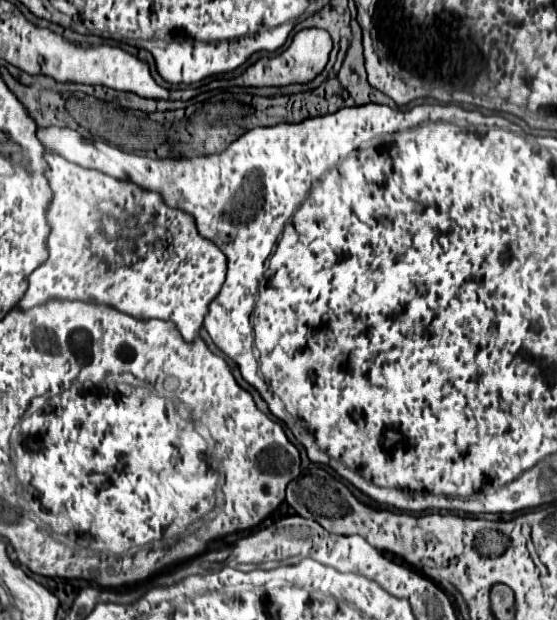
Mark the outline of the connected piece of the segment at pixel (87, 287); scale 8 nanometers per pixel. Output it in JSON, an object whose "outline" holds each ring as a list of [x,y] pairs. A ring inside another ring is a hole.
{"outline":[[[45,153],[45,161],[49,165],[45,177],[53,191],[53,201],[47,209],[47,223],[51,227],[47,237],[49,257],[29,275],[29,289],[17,303],[17,309],[27,311],[31,307],[45,305],[51,299],[91,301],[115,307],[117,311],[125,309],[123,313],[137,319],[171,321],[185,341],[195,341],[203,329],[203,319],[209,313],[209,303],[219,295],[227,275],[227,257],[223,251],[211,239],[199,235],[195,219],[189,213],[171,209],[165,205],[160,194],[143,191],[135,183],[103,175],[101,171],[83,169],[53,153]],[[139,208],[147,208],[147,212],[153,213],[154,223],[146,224],[143,211],[138,214]]]}

